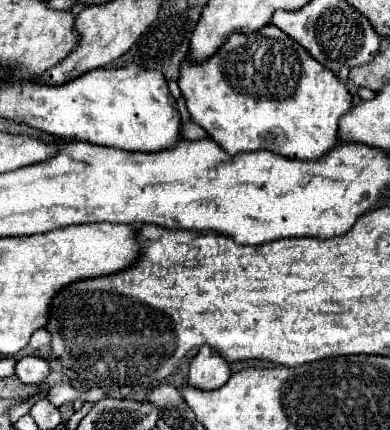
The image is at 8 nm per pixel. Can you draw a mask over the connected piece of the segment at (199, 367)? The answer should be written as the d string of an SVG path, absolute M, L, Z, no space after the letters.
M203 346L199 354L191 360L189 368L189 384L201 390L221 388L231 376L231 368L211 346Z

